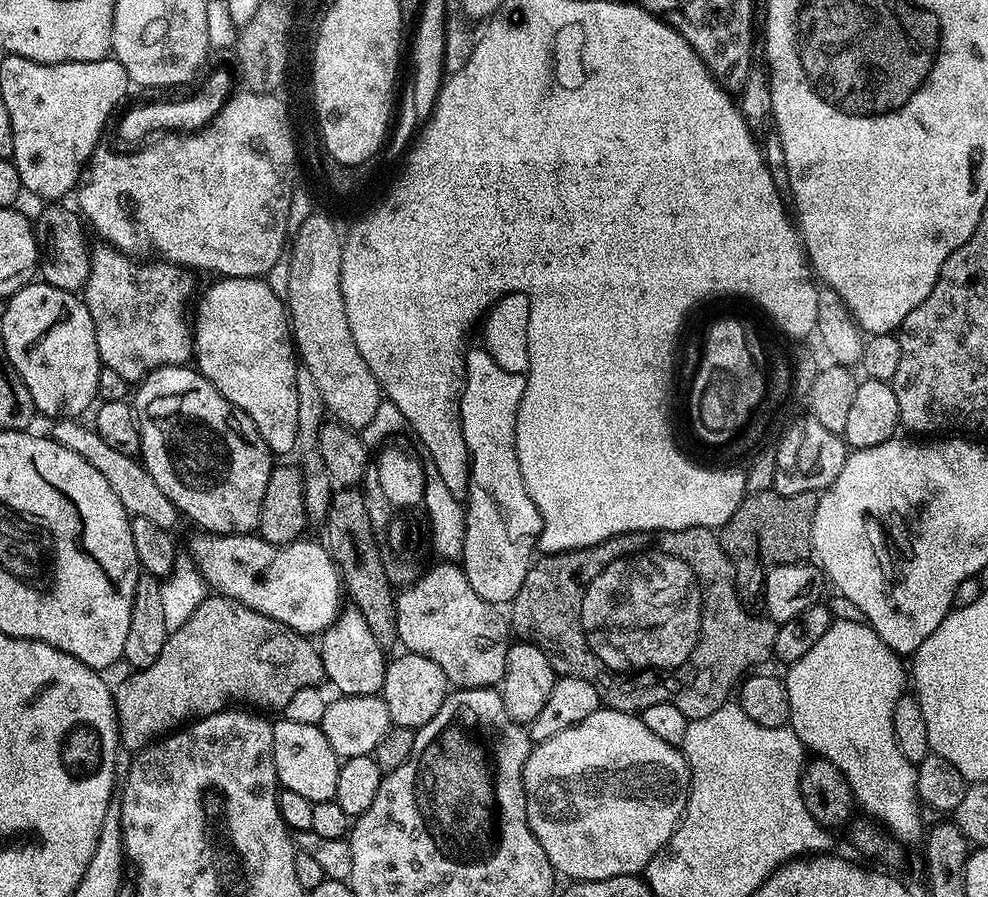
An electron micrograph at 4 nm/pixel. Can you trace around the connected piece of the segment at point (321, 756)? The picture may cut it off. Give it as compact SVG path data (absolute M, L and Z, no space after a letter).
M285 718L278 720L272 724L272 733L274 734L274 766L279 787L294 790L294 794L302 794L302 798L312 801L313 804L335 800L338 770L342 760L331 748L320 725L306 725Z

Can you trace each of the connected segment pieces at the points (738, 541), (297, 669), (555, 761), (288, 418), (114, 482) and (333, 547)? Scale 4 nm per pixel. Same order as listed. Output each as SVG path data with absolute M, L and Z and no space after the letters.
M774 490L745 495L743 502L718 529L722 550L736 571L736 589L741 601L761 595L766 566L798 564L813 555L812 523L818 510L819 492L783 496Z
M219 594L205 596L204 601L198 606L198 610L194 610L194 614L190 614L190 618L186 618L186 622L182 626L178 626L176 632L168 633L166 646L162 646L162 654L158 654L158 658L154 658L154 662L150 667L133 671L128 675L132 676L126 677L120 685L115 685L114 688L118 740L128 750L147 748L149 743L157 738L163 737L165 734L171 733L173 730L179 729L201 716L213 716L215 712L223 712L229 706L247 706L252 710L264 710L260 708L282 710L294 698L298 690L302 690L303 687L315 688L321 683L319 680L323 681L325 679L324 663L320 657L319 647L303 632L296 632L293 628L288 628L274 618L266 618L266 614L258 614L258 610L250 610L250 606L242 606L242 602Z
M602 706L590 718L582 718L580 724L570 726L570 730L562 730L562 734L554 734L546 742L535 745L528 753L528 761L524 767L524 793L526 794L526 818L530 830L538 838L542 850L546 850L546 858L550 858L553 869L561 877L572 876L573 881L577 880L605 880L615 876L635 876L643 873L648 867L654 854L667 844L675 832L680 817L684 814L687 806L689 793L689 771L684 753L675 744L662 742L658 734L653 734L640 720L639 715L631 712L619 712L613 708Z
M230 276L227 278L216 278L213 279L213 281L213 284L201 294L200 305L196 308L196 324L194 320L195 367L213 384L217 390L220 391L220 393L222 393L223 396L226 397L229 402L231 402L231 404L241 408L250 418L250 422L254 422L254 426L258 430L258 434L262 434L262 442L266 442L266 446L271 452L280 458L291 457L288 455L295 450L296 443L302 439L302 433L298 426L298 386L296 385L296 369L298 364L294 359L294 341L292 338L292 330L288 319L288 309L286 304L279 300L264 278Z
M80 418L53 419L50 438L54 442L66 446L66 450L74 450L74 454L78 454L78 458L86 458L86 462L90 462L90 466L94 466L94 470L98 470L98 474L102 474L102 478L106 478L110 490L114 490L114 494L118 494L118 502L122 502L129 517L146 518L149 522L154 522L154 526L162 526L169 530L175 529L175 524L182 520L182 514L176 509L174 502L170 498L166 498L166 494L162 494L162 490L158 490L158 482L154 482L154 478L150 478L143 463L136 456L127 456L118 450L113 450L96 433L95 427L88 425L87 428L83 424L84 422Z
M343 488L337 489L330 502L328 512L326 514L326 538L325 545L335 561L336 567L340 571L341 583L345 593L351 598L351 605L360 612L366 619L366 626L370 629L370 634L374 640L378 642L380 648L390 650L393 645L396 646L399 641L397 634L397 606L395 589L393 582L388 578L387 572L383 564L383 551L378 546L378 534L370 522L368 508L363 491L358 488Z

